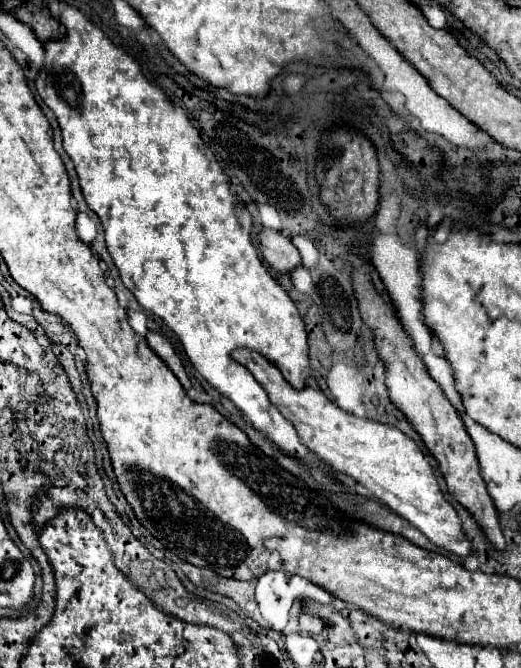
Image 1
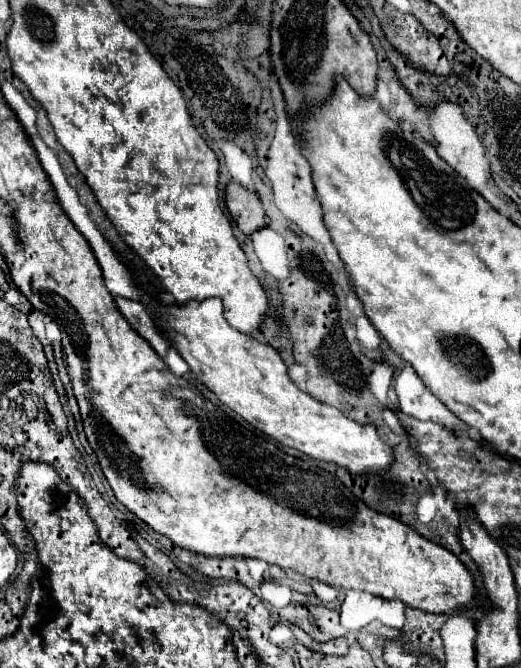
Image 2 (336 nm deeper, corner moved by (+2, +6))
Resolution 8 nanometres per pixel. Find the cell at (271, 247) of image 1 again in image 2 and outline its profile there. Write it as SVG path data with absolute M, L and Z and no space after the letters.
M229 183L227 185L227 209L231 213L231 217L235 219L237 227L245 233L245 235L253 235L255 231L267 227L267 217L263 211L263 205L257 197L257 193L245 191L241 185L237 183Z

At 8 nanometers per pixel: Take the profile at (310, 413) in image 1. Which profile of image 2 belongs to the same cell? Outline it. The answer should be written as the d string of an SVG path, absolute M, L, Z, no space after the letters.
M213 297L163 307L163 317L163 333L189 363L197 379L205 383L227 407L265 435L317 461L341 465L355 477L377 469L389 469L393 465L393 447L381 439L375 425L361 425L345 417L339 409L303 393L293 383L285 361L271 345L245 337L227 323L221 299Z

